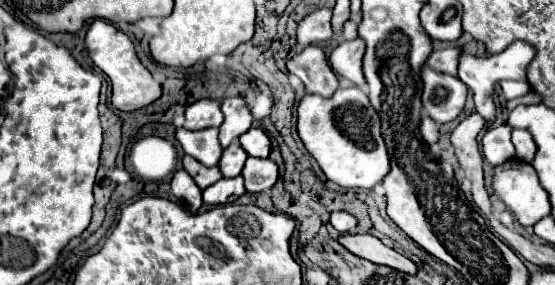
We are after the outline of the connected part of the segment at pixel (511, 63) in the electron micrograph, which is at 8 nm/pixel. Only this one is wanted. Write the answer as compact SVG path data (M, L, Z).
M515 41L509 49L505 49L499 55L491 55L491 57L475 57L475 55L467 55L465 51L461 53L461 61L459 61L459 77L465 81L465 85L469 89L473 89L473 97L475 97L475 109L479 115L485 117L485 121L493 121L495 117L495 105L493 105L493 91L495 91L495 81L499 79L513 79L515 75L525 75L525 67L529 65L529 61L535 57L535 51L531 45L523 43L523 41Z

